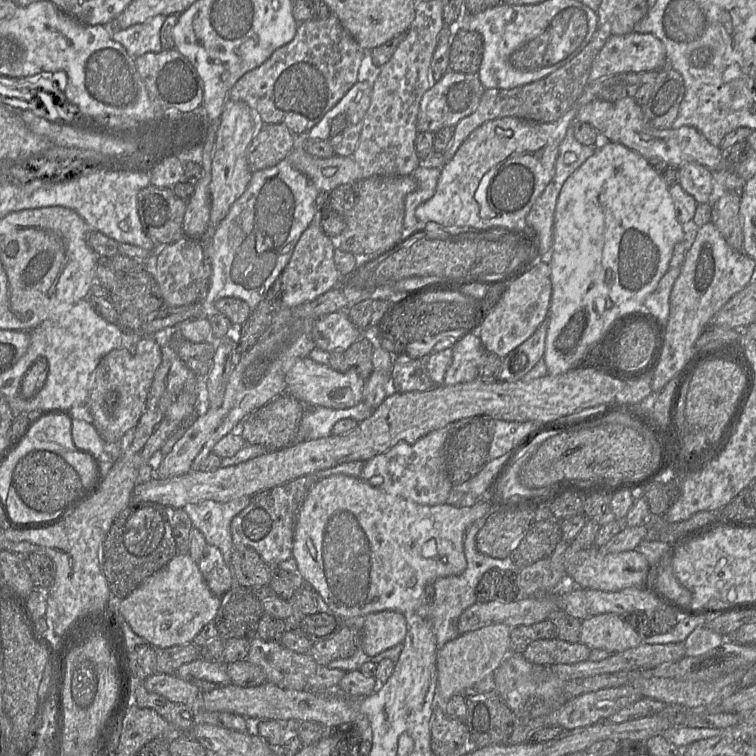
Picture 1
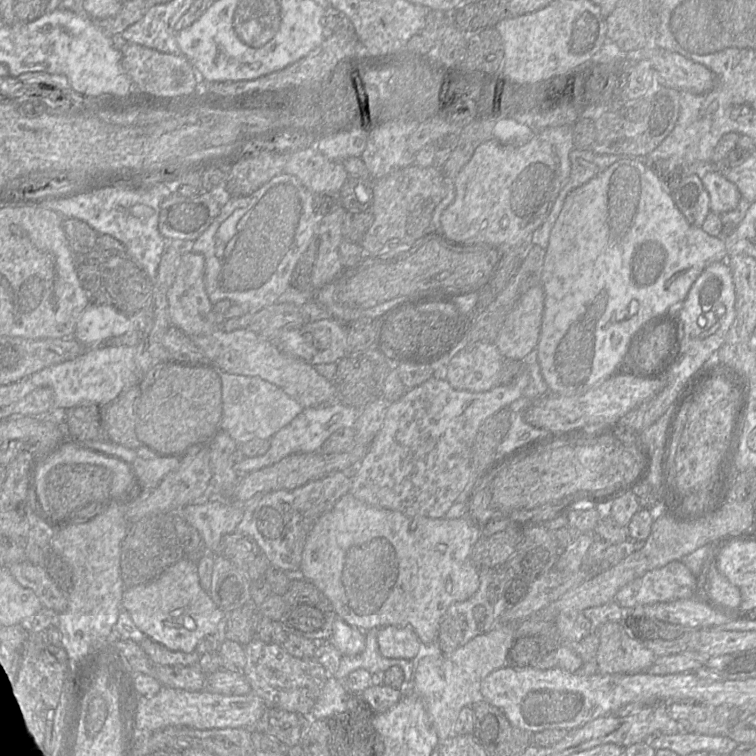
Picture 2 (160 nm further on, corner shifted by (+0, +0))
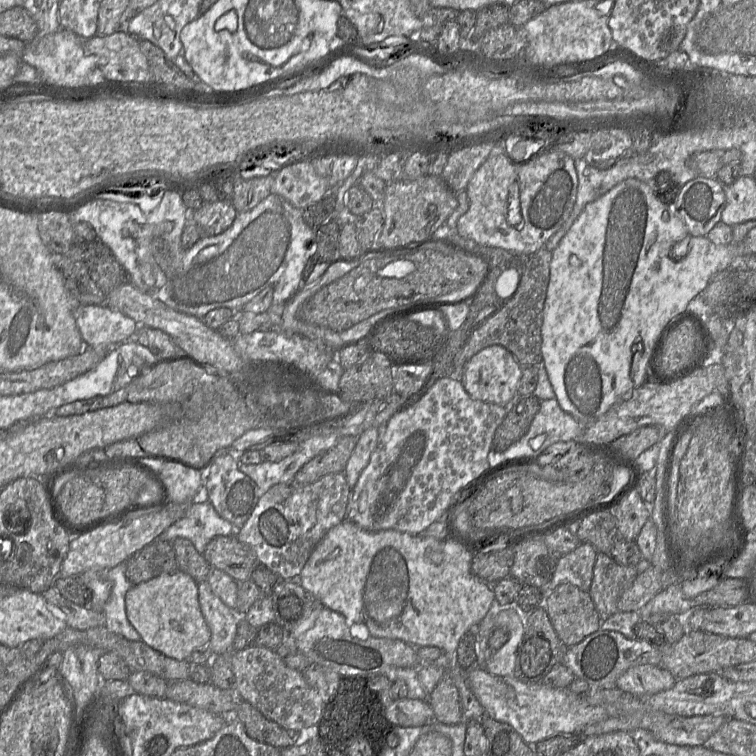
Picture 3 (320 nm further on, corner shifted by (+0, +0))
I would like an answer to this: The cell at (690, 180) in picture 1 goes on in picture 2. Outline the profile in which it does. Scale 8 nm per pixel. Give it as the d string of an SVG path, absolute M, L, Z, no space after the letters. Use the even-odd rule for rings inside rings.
M707 168L695 173L701 178L710 197L710 211L718 215L734 210L741 199L735 184L727 180L714 168Z

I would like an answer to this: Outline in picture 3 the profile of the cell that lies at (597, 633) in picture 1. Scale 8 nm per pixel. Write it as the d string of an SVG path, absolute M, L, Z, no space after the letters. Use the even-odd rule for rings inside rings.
M637 665L627 669L616 681L615 687L635 696L649 697L671 689L674 676L661 665Z

